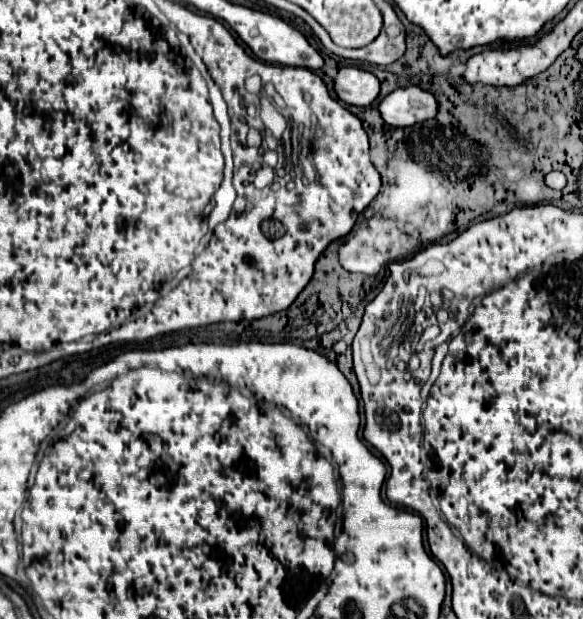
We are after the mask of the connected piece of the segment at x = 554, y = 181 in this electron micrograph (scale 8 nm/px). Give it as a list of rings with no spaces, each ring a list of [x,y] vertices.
[[[551,171],[545,176],[545,183],[555,190],[562,190],[567,184],[566,176],[560,171]]]

